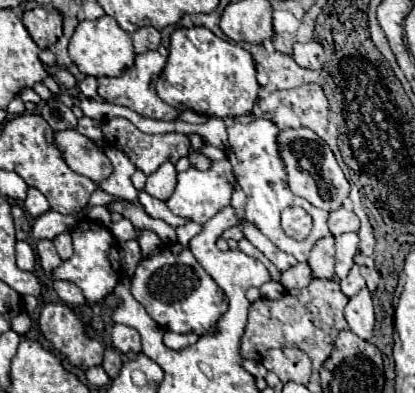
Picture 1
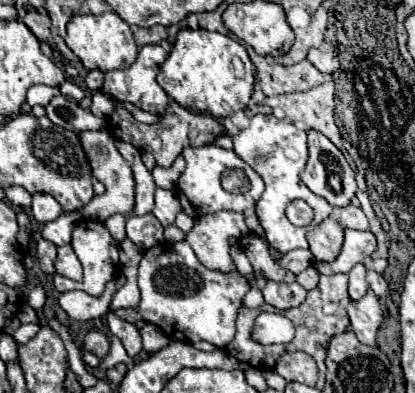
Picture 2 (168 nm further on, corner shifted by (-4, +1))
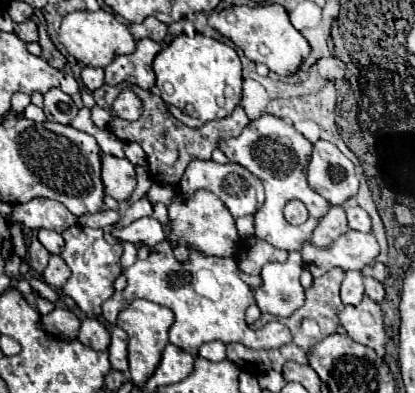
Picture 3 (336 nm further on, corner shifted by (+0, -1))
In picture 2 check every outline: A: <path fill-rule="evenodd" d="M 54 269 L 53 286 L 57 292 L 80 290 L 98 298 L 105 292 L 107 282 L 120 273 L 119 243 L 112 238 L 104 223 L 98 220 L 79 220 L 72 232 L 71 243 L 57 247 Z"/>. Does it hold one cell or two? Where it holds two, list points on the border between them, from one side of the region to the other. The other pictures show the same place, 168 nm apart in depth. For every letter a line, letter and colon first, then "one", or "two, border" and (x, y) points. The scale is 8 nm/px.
A: two, border (71, 243), (71, 249), (82, 269), (80, 279), (74, 280), (57, 273), (55, 274)

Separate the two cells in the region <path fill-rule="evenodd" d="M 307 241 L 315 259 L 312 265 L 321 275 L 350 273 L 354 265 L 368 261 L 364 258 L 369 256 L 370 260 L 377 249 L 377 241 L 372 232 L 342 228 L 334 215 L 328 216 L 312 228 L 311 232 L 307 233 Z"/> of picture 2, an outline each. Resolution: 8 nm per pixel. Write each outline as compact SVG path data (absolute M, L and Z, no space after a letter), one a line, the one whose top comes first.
M334 215L328 216L307 233L307 241L313 259L317 262L330 262L342 249L345 228L341 227Z
M345 229L345 237L342 249L334 260L330 262L314 261L312 265L321 275L347 274L358 263L368 261L377 249L377 241L374 234L369 231Z

